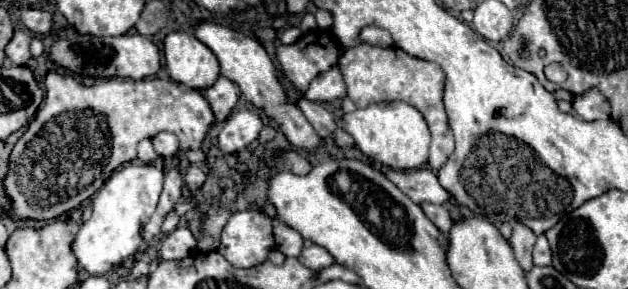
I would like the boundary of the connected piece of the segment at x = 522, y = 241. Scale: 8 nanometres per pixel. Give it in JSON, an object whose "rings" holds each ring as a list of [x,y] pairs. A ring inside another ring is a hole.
{"rings":[[[517,222],[513,226],[513,236],[509,238],[509,244],[515,252],[515,258],[517,262],[521,264],[521,268],[525,272],[529,272],[533,268],[533,260],[531,260],[531,252],[533,252],[533,246],[535,246],[535,234],[521,222]]]}

